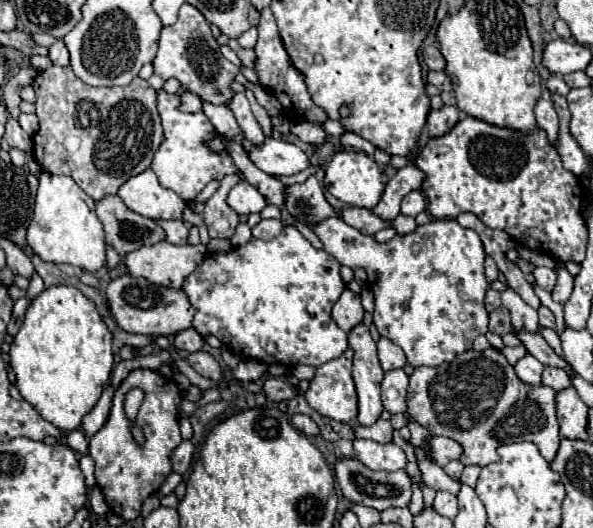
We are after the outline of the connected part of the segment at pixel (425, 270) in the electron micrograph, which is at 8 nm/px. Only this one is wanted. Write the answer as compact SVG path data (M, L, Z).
M339 216L327 218L319 224L309 224L315 236L323 242L323 250L339 264L349 268L363 268L367 272L369 288L375 296L375 312L373 324L379 334L395 342L403 348L407 362L417 366L439 366L443 362L451 362L457 354L469 350L473 340L481 334L487 334L489 312L485 310L485 292L489 288L485 280L485 250L479 234L471 228L463 228L453 218L431 220L429 224L417 226L415 232L405 236L395 236L391 242L379 244L373 236L365 236L359 230L345 224Z

